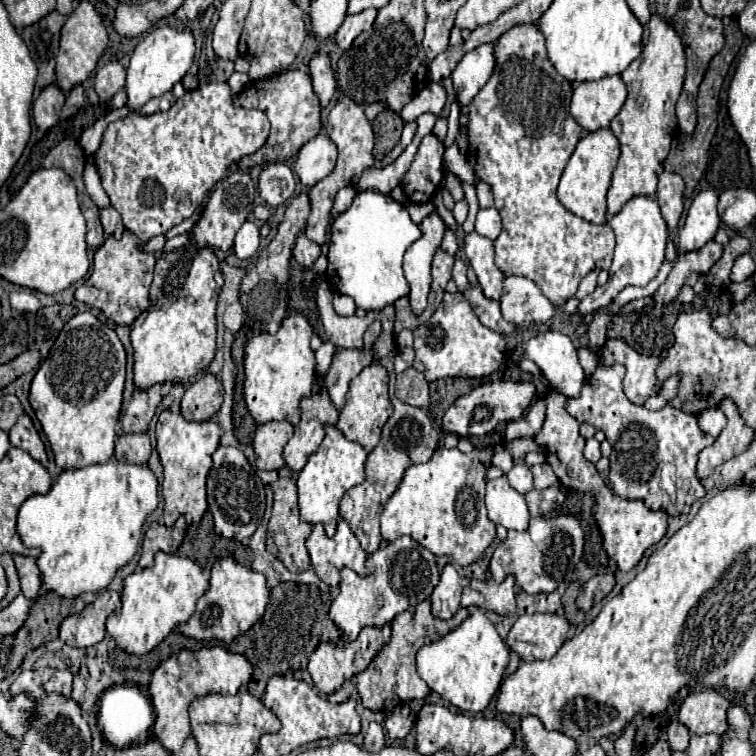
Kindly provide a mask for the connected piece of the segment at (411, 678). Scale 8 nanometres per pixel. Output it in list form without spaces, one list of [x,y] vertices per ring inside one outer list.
[[[400,613],[392,619],[392,637],[390,641],[376,653],[372,663],[356,675],[356,689],[360,693],[362,705],[374,711],[392,711],[398,703],[422,699],[428,695],[428,685],[416,673],[416,651],[426,643],[424,627],[416,623],[414,615]]]

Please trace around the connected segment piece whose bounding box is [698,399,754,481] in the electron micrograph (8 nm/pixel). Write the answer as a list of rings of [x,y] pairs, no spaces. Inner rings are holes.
[[[724,399],[720,403],[720,409],[724,411],[728,425],[726,429],[716,437],[716,443],[712,447],[702,449],[700,461],[698,461],[698,477],[704,481],[706,477],[712,475],[712,471],[722,465],[724,461],[732,459],[738,453],[744,453],[750,443],[754,441],[754,429],[746,427],[742,421],[736,405],[730,399]]]

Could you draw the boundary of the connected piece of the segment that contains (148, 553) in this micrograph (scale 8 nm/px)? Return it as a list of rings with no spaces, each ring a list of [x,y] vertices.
[[[150,523],[150,527],[144,533],[142,541],[142,557],[140,557],[140,567],[150,567],[154,563],[154,553],[156,551],[166,551],[174,553],[182,544],[186,529],[160,525],[160,523]]]

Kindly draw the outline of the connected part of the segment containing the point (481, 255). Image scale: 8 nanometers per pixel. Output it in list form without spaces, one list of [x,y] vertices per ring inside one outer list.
[[[476,231],[466,233],[464,237],[464,253],[476,271],[476,277],[482,285],[482,291],[490,299],[498,299],[502,295],[504,273],[494,263],[494,241],[478,235]]]

